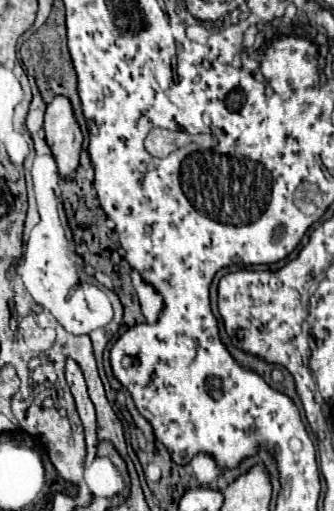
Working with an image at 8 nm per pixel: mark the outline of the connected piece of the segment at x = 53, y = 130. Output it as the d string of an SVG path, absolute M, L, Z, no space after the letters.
M54 97L44 115L46 141L58 163L62 177L70 177L78 167L82 151L82 131L68 97Z

